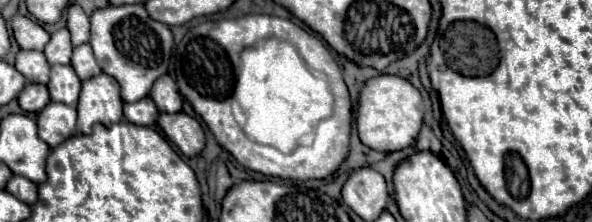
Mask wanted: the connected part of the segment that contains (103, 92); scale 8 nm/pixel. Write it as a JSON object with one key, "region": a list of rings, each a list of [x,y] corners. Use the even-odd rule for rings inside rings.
{"region":[[[102,73],[82,83],[78,99],[78,131],[92,133],[94,123],[110,127],[122,119],[120,85],[114,77]]]}

